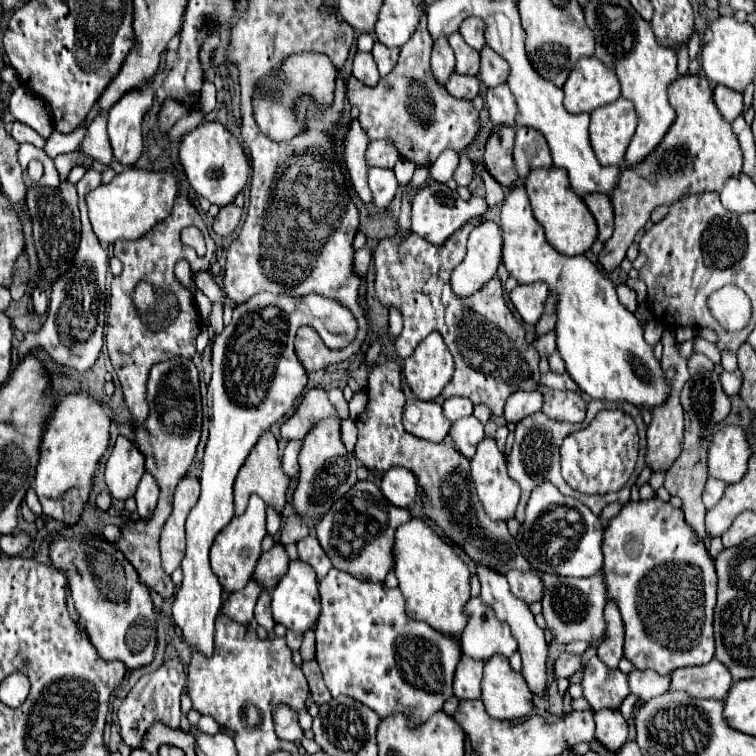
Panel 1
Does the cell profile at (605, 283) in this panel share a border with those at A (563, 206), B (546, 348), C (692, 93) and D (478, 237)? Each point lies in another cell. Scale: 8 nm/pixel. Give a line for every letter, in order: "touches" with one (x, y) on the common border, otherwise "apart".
A: touches (543, 228)
B: touches (555, 339)
C: touches (602, 269)
D: touches (502, 241)

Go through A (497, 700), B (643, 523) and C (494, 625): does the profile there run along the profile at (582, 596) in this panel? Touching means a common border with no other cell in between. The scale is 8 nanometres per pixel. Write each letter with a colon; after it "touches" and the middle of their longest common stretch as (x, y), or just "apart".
A: apart
B: touches (604, 586)
C: apart

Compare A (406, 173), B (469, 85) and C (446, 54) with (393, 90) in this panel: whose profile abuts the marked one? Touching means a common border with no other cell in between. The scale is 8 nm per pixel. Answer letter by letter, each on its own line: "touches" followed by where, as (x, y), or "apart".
A: touches (408, 160)
B: touches (456, 97)
C: touches (430, 69)

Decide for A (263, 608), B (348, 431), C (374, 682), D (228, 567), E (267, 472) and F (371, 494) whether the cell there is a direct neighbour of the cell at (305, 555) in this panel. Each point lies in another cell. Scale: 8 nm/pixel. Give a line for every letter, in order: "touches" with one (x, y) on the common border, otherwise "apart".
A: apart
B: apart
C: touches (325, 576)
D: apart
E: apart
F: touches (322, 549)

